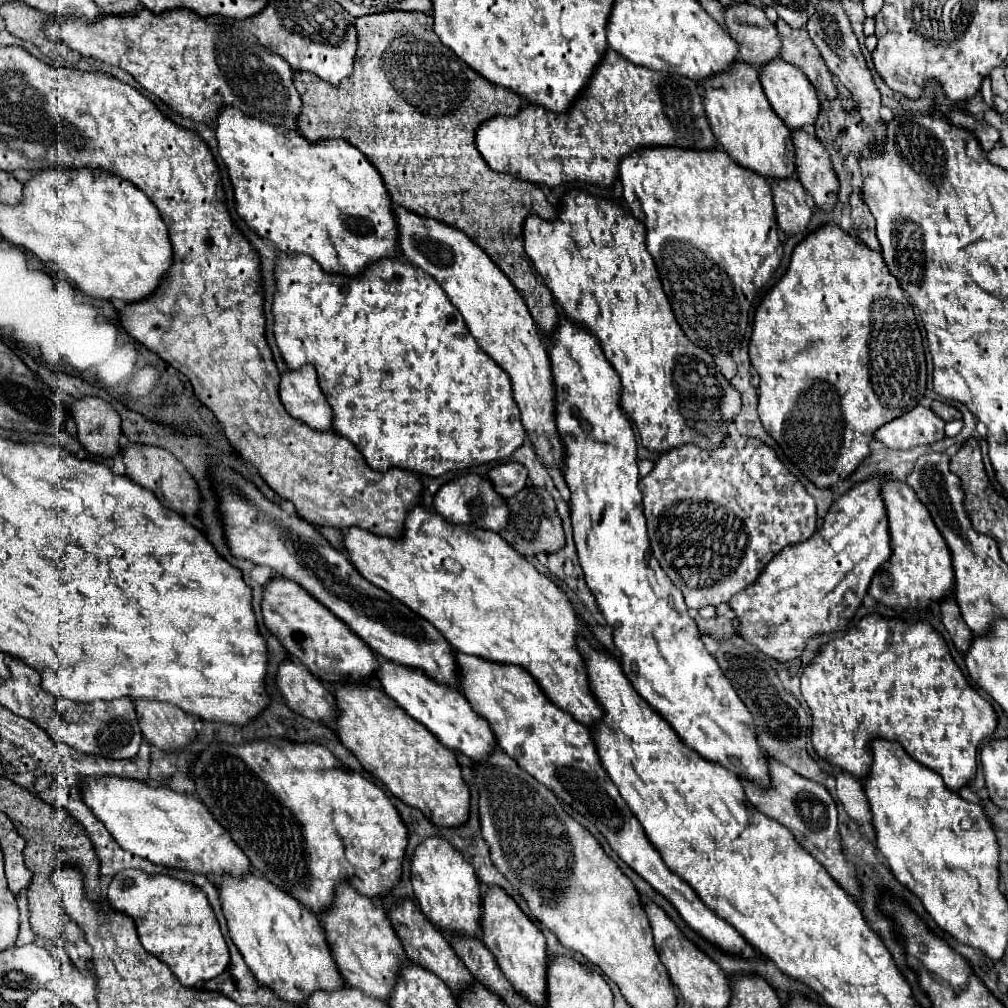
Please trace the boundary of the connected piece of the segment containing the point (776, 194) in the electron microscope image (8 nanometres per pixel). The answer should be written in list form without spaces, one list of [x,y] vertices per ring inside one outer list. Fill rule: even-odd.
[[[777,179],[771,181],[773,201],[775,201],[775,215],[781,231],[785,233],[799,233],[807,227],[811,209],[805,203],[805,189],[803,185],[791,179]]]

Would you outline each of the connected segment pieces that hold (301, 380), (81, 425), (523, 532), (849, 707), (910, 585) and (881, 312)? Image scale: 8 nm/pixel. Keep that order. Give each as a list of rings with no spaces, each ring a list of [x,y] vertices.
[[[303,365],[303,369],[297,371],[285,371],[281,375],[279,395],[291,417],[315,431],[333,431],[333,411],[311,365]]]
[[[73,397],[65,407],[69,419],[75,423],[77,441],[95,455],[113,455],[119,451],[121,419],[113,405],[101,397]]]
[[[527,485],[523,491],[513,495],[511,499],[505,499],[509,507],[509,523],[501,533],[501,537],[523,557],[537,555],[537,553],[555,553],[565,547],[565,535],[561,527],[561,519],[555,511],[553,497],[535,485]]]
[[[881,615],[859,619],[841,639],[829,641],[817,651],[813,661],[803,669],[801,693],[813,717],[813,749],[819,757],[825,757],[831,765],[849,771],[857,779],[863,779],[871,767],[871,749],[867,743],[885,737],[901,743],[915,761],[939,773],[945,785],[957,791],[975,777],[977,747],[997,727],[997,715],[991,703],[969,685],[955,665],[945,639],[923,619],[913,623]]]
[[[887,477],[883,499],[889,519],[891,559],[876,571],[869,585],[869,595],[887,607],[927,609],[933,601],[939,601],[945,595],[953,593],[953,567],[947,543],[939,535],[925,505],[905,481]]]
[[[833,221],[819,225],[813,233],[809,233],[793,249],[791,263],[789,263],[785,275],[761,299],[761,303],[755,311],[755,317],[753,317],[753,333],[749,339],[749,357],[751,357],[751,365],[755,367],[755,371],[761,377],[759,417],[761,417],[763,427],[781,445],[783,453],[817,487],[833,487],[835,483],[849,477],[857,469],[857,465],[869,455],[869,441],[873,439],[873,433],[887,421],[893,421],[895,417],[901,417],[903,413],[911,411],[915,405],[919,405],[919,401],[925,395],[925,351],[923,351],[923,341],[921,341],[921,333],[919,333],[911,303],[907,301],[899,281],[891,275],[891,271],[883,263],[881,253],[869,249],[861,239],[845,233]]]

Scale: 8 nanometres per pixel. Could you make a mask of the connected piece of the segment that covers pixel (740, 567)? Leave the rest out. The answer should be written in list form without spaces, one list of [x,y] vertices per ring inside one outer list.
[[[727,435],[725,441],[719,447],[711,449],[711,451],[699,449],[699,447],[695,447],[691,443],[675,447],[675,449],[669,449],[657,459],[655,469],[647,477],[643,477],[639,481],[639,489],[643,493],[643,507],[645,507],[647,531],[649,531],[653,555],[657,557],[657,561],[661,563],[661,567],[669,575],[669,579],[681,589],[681,593],[685,597],[685,605],[689,609],[697,609],[699,611],[701,607],[707,607],[707,605],[729,603],[733,595],[737,595],[739,591],[751,587],[751,583],[755,583],[759,579],[761,571],[767,567],[767,563],[771,563],[771,559],[779,551],[783,551],[785,547],[803,543],[815,533],[817,515],[815,515],[815,501],[813,501],[813,497],[805,491],[803,483],[793,473],[789,473],[789,469],[783,465],[783,461],[777,457],[777,453],[769,445],[765,445],[761,439],[751,439],[751,437],[743,437],[743,435]]]

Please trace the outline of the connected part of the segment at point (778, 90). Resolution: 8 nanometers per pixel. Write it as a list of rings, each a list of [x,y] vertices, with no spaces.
[[[773,59],[771,67],[763,67],[763,71],[759,71],[759,77],[761,77],[763,91],[773,107],[773,111],[783,119],[783,123],[789,129],[797,129],[797,127],[815,123],[817,113],[819,113],[819,99],[817,99],[817,93],[815,93],[815,87],[811,85],[811,81],[797,67],[791,67],[791,63],[783,61],[783,59]]]

